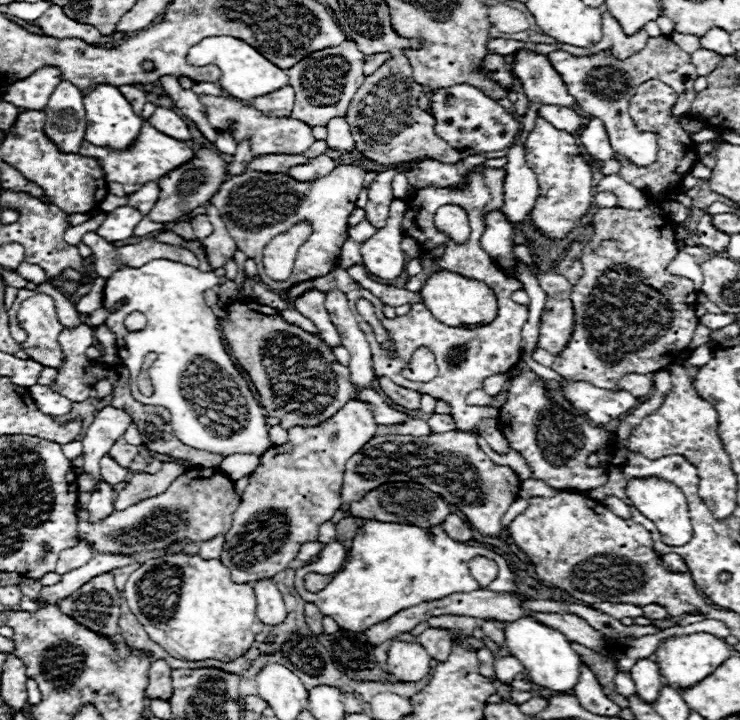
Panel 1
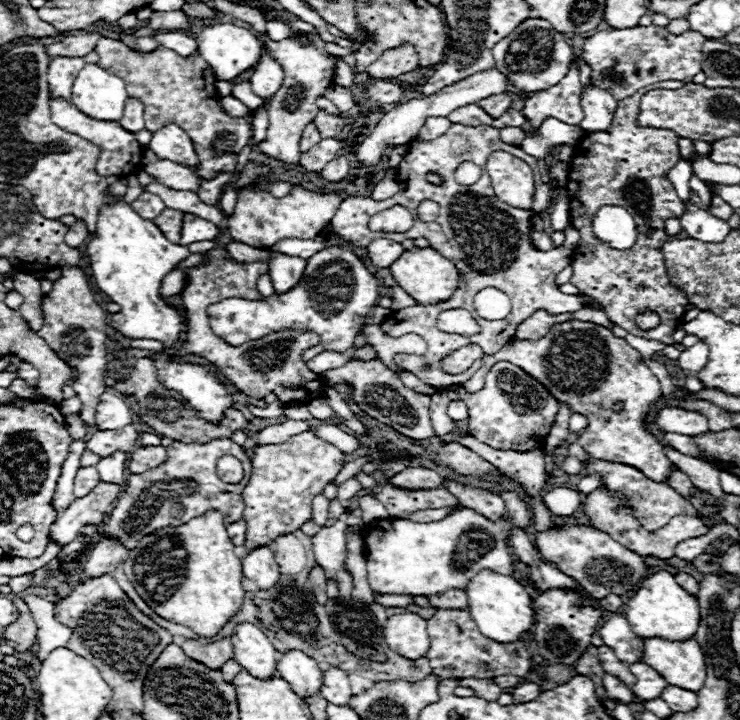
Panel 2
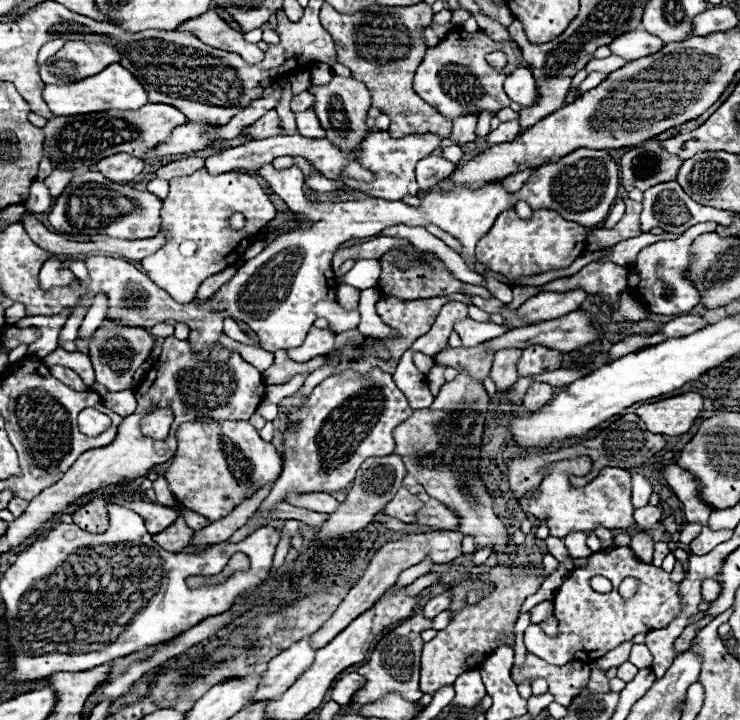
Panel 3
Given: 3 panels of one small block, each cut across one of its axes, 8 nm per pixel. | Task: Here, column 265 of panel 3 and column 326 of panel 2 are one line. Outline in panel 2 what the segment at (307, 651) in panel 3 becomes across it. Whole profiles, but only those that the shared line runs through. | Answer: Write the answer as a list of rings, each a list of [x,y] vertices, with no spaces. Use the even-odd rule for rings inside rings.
[[[330,668],[328,672],[324,672],[324,686],[320,694],[330,704],[350,704],[350,698],[354,694],[348,682],[348,674],[340,668]]]

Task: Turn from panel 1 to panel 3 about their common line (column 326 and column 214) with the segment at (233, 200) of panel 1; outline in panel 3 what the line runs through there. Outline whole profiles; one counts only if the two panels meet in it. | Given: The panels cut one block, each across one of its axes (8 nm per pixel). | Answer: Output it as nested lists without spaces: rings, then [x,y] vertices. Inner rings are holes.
[[[200,168],[194,174],[174,178],[168,184],[170,194],[162,206],[162,226],[170,230],[172,238],[156,254],[146,256],[142,266],[144,272],[176,302],[188,304],[194,300],[198,286],[208,276],[222,272],[240,260],[226,256],[242,256],[244,250],[252,244],[254,236],[276,216],[276,208],[256,178],[244,172],[208,174],[206,168]],[[234,212],[240,212],[246,218],[246,226],[240,230],[230,226],[230,216]]]

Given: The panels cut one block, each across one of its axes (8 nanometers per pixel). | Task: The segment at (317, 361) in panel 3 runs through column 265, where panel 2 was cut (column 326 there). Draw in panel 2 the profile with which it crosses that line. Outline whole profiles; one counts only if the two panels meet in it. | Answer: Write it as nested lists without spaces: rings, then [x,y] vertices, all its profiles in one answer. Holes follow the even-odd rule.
[[[350,360],[340,368],[334,370],[326,370],[322,372],[322,378],[328,386],[334,386],[338,382],[350,382],[352,384],[352,400],[372,418],[392,426],[394,430],[398,430],[404,436],[410,436],[414,440],[424,440],[434,436],[434,428],[432,428],[432,420],[430,420],[430,396],[426,394],[418,394],[410,388],[406,388],[396,374],[386,368],[380,360],[372,360],[372,362],[358,362],[358,360]]]

